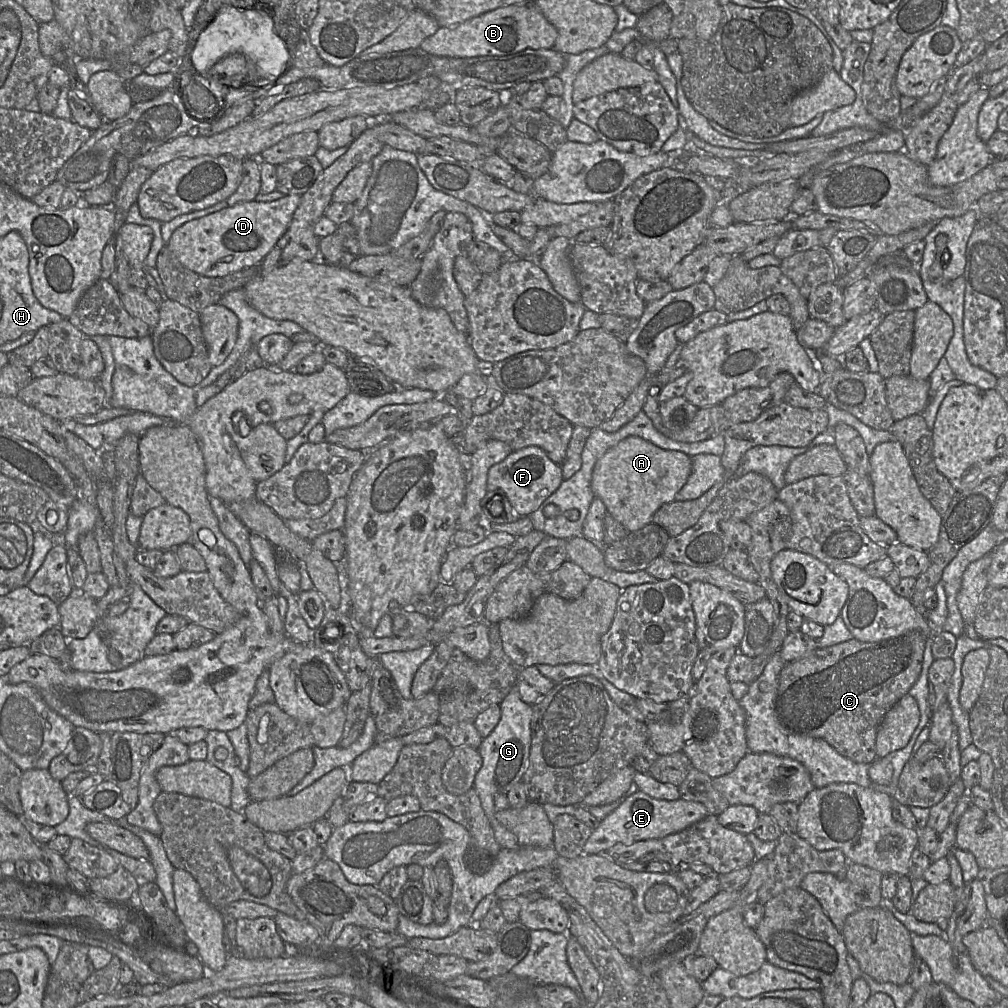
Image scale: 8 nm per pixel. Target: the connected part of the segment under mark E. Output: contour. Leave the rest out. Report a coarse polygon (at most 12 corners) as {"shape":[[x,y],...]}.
{"shape":[[639,790],[599,822],[583,854],[663,838],[709,813]]}

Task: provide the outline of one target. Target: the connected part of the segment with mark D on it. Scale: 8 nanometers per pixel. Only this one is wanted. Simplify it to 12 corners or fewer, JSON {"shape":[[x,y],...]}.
{"shape":[[301,195],[228,206],[166,247],[209,277],[259,265]]}

